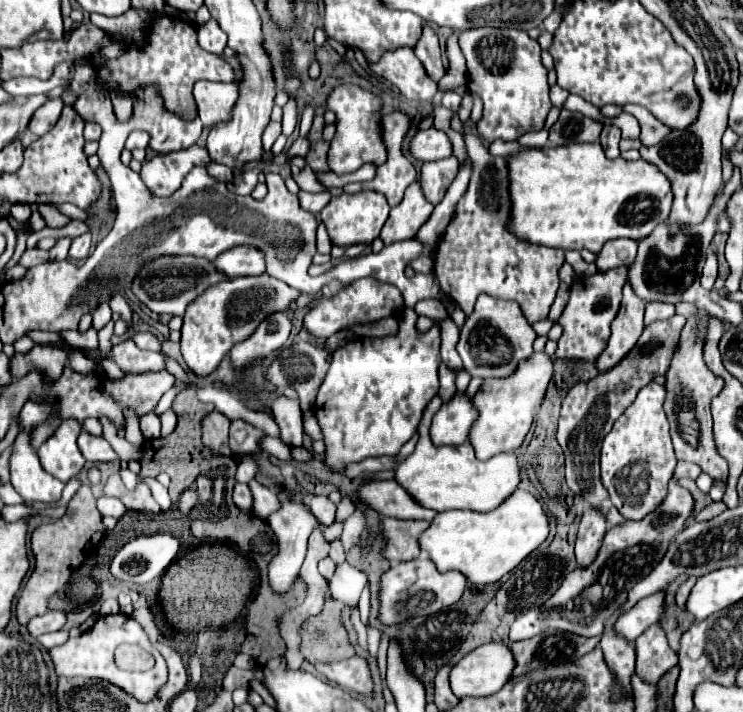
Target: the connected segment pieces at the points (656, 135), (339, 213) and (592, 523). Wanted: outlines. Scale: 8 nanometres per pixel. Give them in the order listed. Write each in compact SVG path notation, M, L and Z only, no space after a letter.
M633 104L623 106L623 110L633 114L639 120L641 140L645 146L655 146L657 142L661 142L661 138L665 138L665 134L669 134L669 128L663 122L659 122L649 110L645 110L641 106L633 106Z
M357 192L357 194L341 194L337 198L331 198L331 202L321 210L321 220L327 226L329 238L333 246L353 246L353 244L365 244L369 246L381 232L387 216L389 216L389 204L383 194L379 192Z
M585 508L581 524L579 524L579 532L577 532L577 542L575 542L575 556L579 564L589 564L593 562L593 558L597 556L597 550L601 546L603 534L607 530L605 524L605 516L595 510L595 508Z

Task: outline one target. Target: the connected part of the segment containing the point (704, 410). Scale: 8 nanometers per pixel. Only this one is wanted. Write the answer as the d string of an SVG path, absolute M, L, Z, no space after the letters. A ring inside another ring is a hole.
M697 310L693 316L687 318L681 338L677 344L677 354L673 354L673 362L665 374L665 414L671 426L671 440L679 460L689 460L701 466L705 474L709 474L715 482L727 482L727 462L717 454L713 434L711 434L711 412L709 404L723 388L723 380L717 378L707 366L703 358L703 344L705 344L705 322L713 318L707 310Z

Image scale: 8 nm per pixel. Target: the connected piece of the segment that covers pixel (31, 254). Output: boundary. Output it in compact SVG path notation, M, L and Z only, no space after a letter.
M33 248L33 250L25 250L23 252L23 256L19 258L19 266L23 266L23 268L33 268L35 264L41 264L41 262L47 262L49 260L49 254L45 252L45 250L37 250L37 248Z

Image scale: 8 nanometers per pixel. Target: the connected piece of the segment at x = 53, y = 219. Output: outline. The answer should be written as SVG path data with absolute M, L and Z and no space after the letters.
M43 204L39 206L39 212L43 214L43 218L45 218L45 222L47 222L49 228L63 228L63 226L67 226L71 222L67 216L63 216L61 212L57 212L55 208L43 206Z

